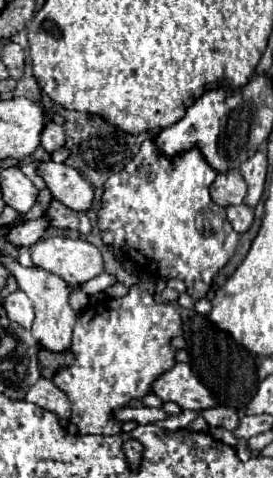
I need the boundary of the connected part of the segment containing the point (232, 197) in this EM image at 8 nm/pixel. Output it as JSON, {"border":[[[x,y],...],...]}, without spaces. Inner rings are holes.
{"border":[[[237,169],[219,173],[217,179],[211,183],[211,199],[221,207],[241,205],[245,199],[245,193],[247,193],[247,185]]]}

